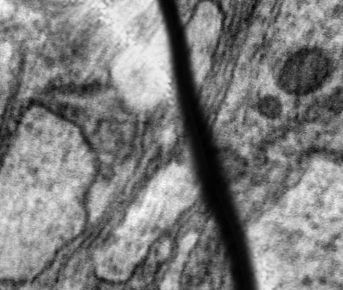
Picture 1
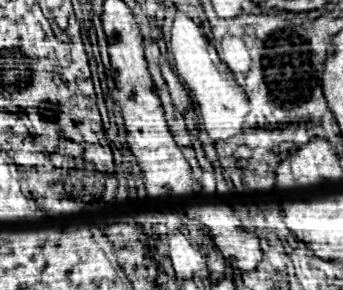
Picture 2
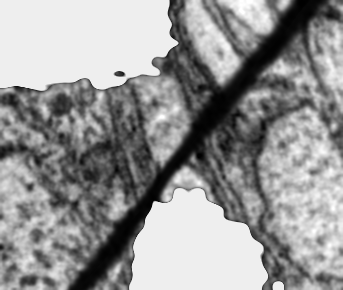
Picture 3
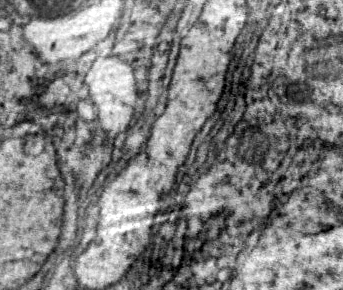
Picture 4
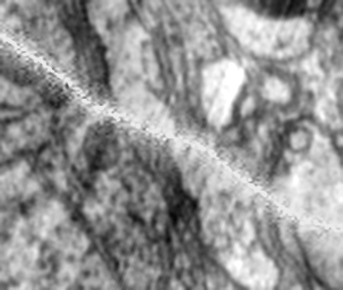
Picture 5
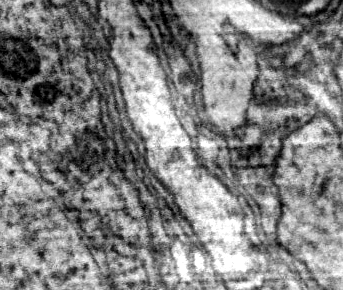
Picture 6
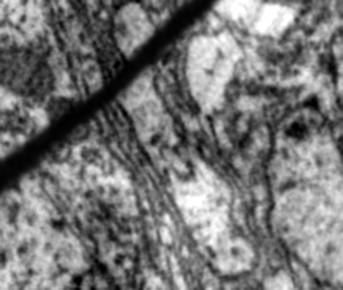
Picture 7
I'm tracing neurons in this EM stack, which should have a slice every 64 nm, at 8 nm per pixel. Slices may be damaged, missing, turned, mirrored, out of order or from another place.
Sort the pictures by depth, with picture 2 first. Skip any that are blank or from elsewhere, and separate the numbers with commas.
2, 3, 1, 6, 7, 4, 5

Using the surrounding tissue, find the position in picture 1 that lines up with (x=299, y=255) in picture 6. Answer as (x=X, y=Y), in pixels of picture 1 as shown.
(x=61, y=244)

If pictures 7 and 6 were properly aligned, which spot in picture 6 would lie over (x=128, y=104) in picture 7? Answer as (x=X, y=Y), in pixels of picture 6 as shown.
(x=144, y=122)

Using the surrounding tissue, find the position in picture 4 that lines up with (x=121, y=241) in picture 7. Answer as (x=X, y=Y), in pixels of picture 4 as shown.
(x=210, y=253)

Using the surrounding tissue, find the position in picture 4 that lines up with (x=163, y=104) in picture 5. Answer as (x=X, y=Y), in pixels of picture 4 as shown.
(x=168, y=107)

